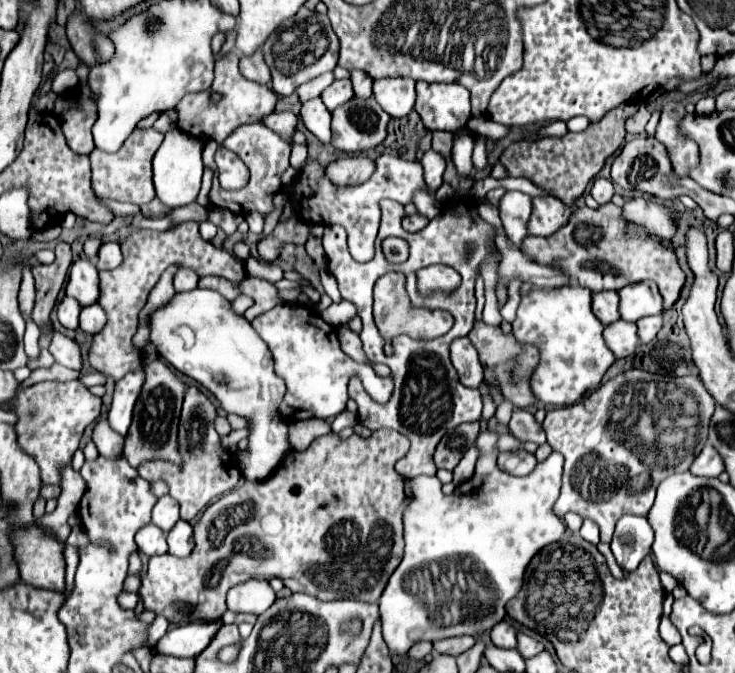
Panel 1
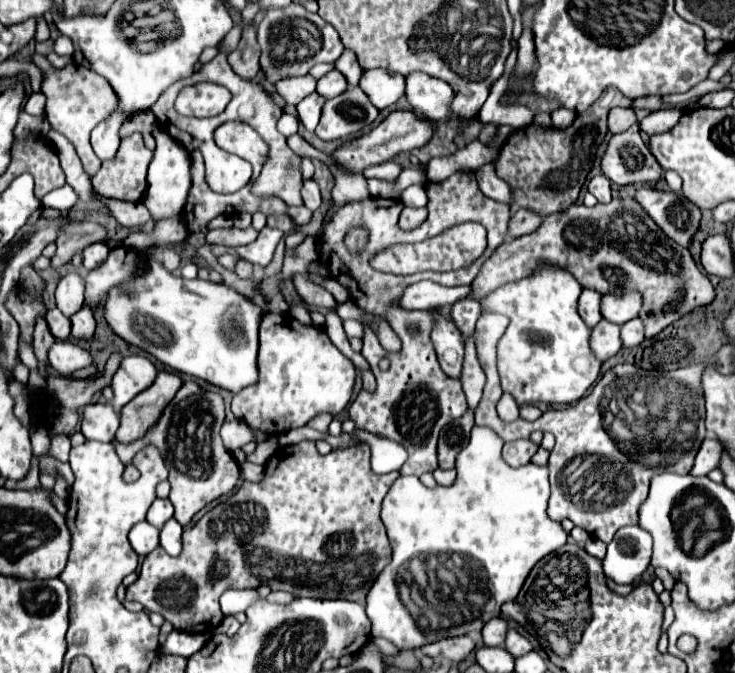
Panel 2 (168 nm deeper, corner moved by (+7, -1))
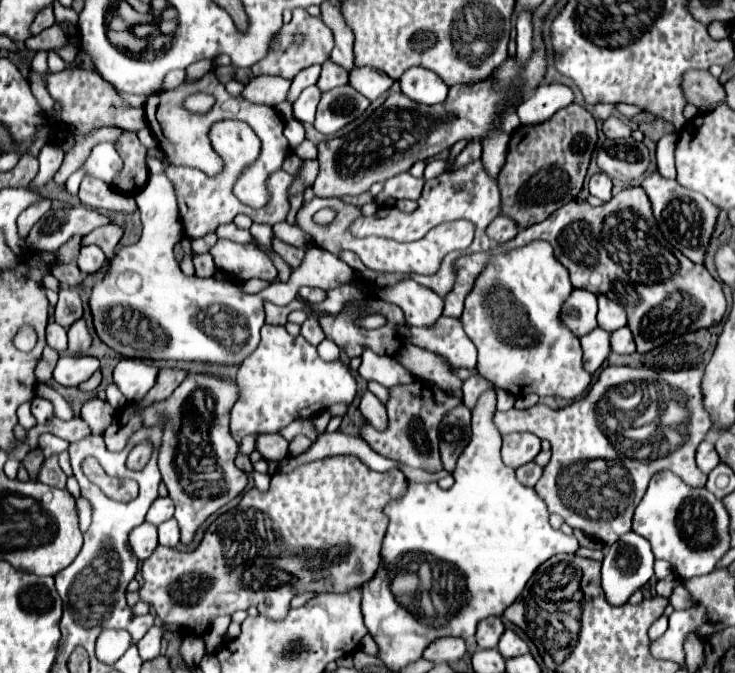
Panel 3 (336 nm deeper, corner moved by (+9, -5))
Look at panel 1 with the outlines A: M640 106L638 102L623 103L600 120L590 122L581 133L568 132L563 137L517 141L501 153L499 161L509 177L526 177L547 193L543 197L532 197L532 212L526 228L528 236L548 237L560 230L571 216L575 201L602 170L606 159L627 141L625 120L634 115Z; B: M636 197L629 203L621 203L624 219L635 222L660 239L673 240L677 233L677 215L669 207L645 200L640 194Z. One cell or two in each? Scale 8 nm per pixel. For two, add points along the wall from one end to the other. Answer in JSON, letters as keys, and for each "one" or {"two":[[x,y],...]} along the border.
{"A":{"two":[[546,196],[555,196],[566,205],[572,207]]},"B":"one"}

